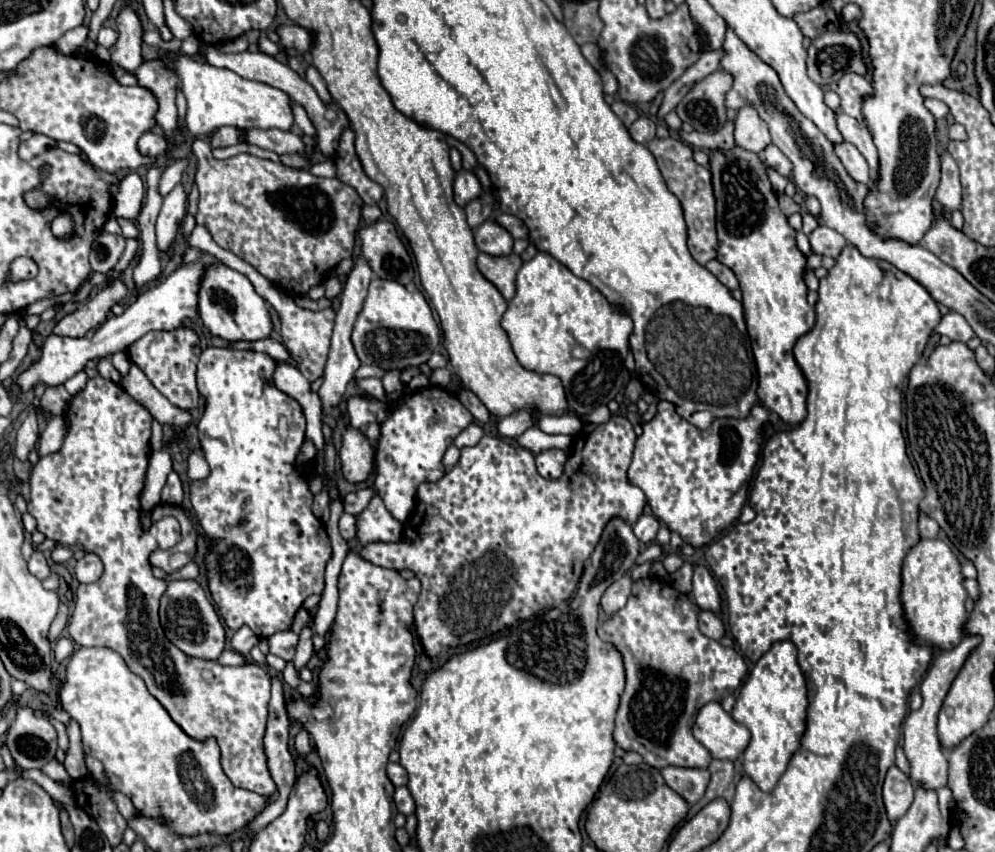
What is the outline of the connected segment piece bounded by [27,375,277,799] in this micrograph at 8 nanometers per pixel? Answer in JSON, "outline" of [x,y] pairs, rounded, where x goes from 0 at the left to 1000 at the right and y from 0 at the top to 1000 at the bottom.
{"outline":[[[97,440],[89,445],[85,457],[71,468],[65,492],[69,496],[69,506],[63,518],[63,527],[43,536],[31,553],[27,600],[37,609],[37,621],[47,633],[55,633],[65,642],[83,642],[85,647],[99,651],[106,663],[104,675],[95,684],[79,687],[75,696],[75,717],[67,736],[71,750],[81,759],[116,762],[126,773],[128,783],[146,799],[150,813],[192,867],[208,870],[214,865],[218,870],[222,879],[224,907],[230,912],[234,924],[242,924],[270,938],[278,928],[272,910],[268,907],[268,891],[264,888],[264,856],[268,849],[272,802],[270,790],[256,778],[224,783],[216,776],[190,771],[168,752],[160,731],[160,703],[168,691],[168,682],[154,677],[150,651],[156,644],[174,642],[182,626],[176,607],[164,607],[154,614],[150,623],[144,623],[140,614],[140,579],[146,567],[152,532],[152,485],[142,478],[122,452]]]}

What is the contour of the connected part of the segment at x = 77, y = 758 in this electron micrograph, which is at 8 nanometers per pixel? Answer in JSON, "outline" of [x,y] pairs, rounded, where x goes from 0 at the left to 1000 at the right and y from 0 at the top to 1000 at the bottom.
{"outline":[[[71,846],[71,851],[67,853],[67,863],[69,863],[69,879],[65,881],[63,900],[71,914],[81,914],[87,910],[87,900],[85,900],[85,884],[81,877],[79,851],[75,846]]]}

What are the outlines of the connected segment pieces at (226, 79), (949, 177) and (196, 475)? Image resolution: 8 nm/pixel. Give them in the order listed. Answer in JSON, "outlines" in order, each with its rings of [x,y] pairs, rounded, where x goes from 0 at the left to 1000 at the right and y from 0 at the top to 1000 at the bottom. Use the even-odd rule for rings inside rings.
{"outlines":[[[[164,65],[162,67],[166,76],[178,86],[182,93],[182,104],[188,114],[188,149],[198,163],[200,158],[208,158],[212,154],[218,154],[224,147],[236,149],[236,151],[294,151],[294,133],[292,133],[292,114],[284,109],[282,104],[276,104],[272,100],[250,95],[234,86],[232,81],[218,81],[206,72],[198,72],[188,65]]],[[[944,177],[944,184],[946,184],[946,212],[944,212],[944,219],[942,219],[942,238],[952,250],[956,250],[958,245],[966,243],[964,198],[962,198],[962,191],[953,177]]],[[[192,532],[190,534],[190,562],[200,565],[210,558],[210,546],[202,532]]]]}

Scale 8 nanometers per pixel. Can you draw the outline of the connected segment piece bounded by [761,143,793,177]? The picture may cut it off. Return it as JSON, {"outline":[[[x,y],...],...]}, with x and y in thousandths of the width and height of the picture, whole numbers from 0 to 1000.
{"outline":[[[771,170],[769,175],[767,175],[767,180],[765,180],[765,187],[773,194],[773,196],[777,196],[777,198],[781,198],[785,205],[789,205],[789,208],[795,208],[795,189],[787,182],[787,177],[781,173],[781,170]]]}

